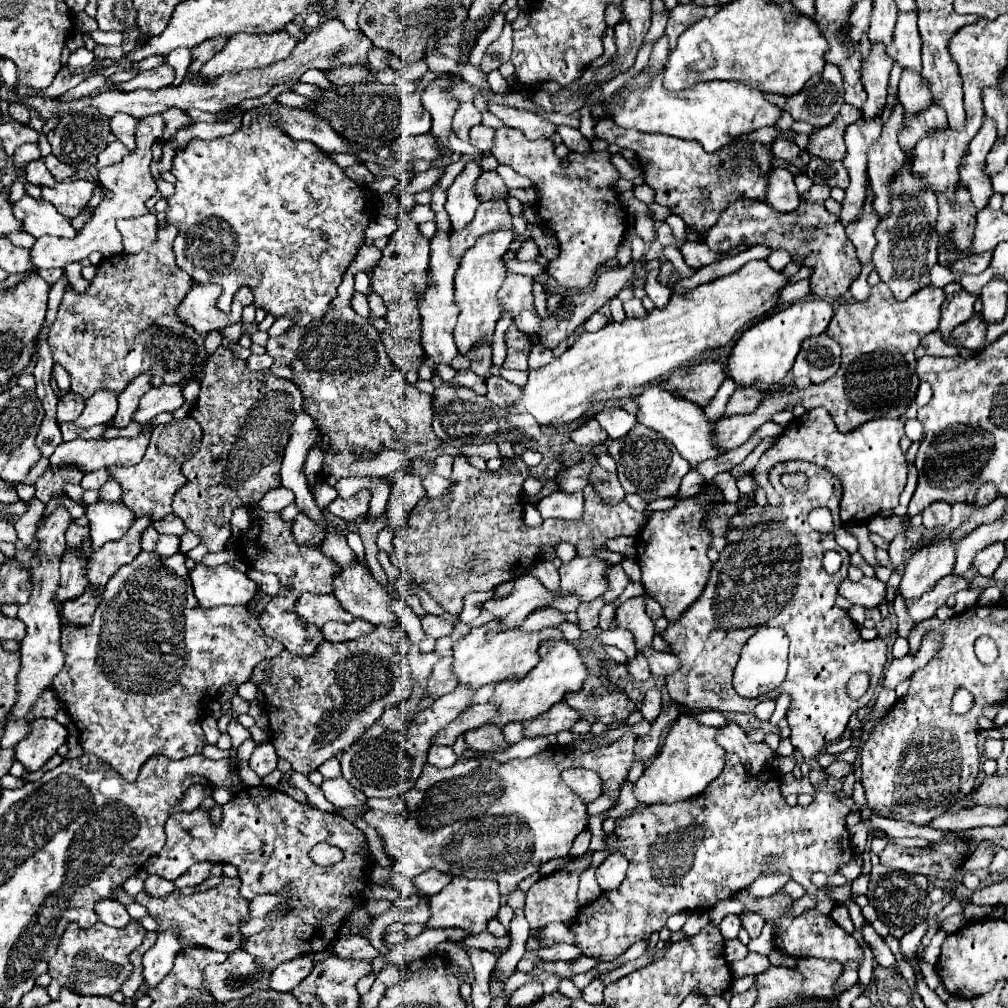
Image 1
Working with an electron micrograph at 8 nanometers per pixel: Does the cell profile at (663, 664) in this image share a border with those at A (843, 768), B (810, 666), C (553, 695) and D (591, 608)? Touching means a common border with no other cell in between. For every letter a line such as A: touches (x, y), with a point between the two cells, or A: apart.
A: apart
B: touches (679, 663)
C: apart
D: apart

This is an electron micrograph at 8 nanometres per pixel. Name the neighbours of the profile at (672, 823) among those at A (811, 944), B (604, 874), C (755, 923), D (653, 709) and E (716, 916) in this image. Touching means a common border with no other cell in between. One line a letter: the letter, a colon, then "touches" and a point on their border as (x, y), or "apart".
A: touches (821, 911)
B: touches (625, 872)
C: apart
D: apart
E: touches (720, 900)

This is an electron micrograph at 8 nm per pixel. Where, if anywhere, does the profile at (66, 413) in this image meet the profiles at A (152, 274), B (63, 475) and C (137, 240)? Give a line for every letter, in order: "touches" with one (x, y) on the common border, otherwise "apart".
A: touches (78, 394)
B: apart
C: apart

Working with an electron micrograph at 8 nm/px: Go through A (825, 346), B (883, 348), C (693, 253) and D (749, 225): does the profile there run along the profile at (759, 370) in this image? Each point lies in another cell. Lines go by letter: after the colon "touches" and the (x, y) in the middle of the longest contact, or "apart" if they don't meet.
A: touches (800, 347)
B: touches (831, 319)
C: apart
D: touches (821, 299)

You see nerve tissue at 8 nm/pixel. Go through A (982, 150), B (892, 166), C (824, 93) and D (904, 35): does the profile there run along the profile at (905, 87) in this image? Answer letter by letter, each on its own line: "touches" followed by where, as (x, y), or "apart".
A: apart
B: touches (901, 105)
C: apart
D: touches (912, 69)

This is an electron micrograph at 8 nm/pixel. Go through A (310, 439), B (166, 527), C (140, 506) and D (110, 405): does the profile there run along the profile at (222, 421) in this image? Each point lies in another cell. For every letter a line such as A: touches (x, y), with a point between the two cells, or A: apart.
A: touches (285, 446)
B: touches (181, 519)
C: touches (187, 460)
D: apart

